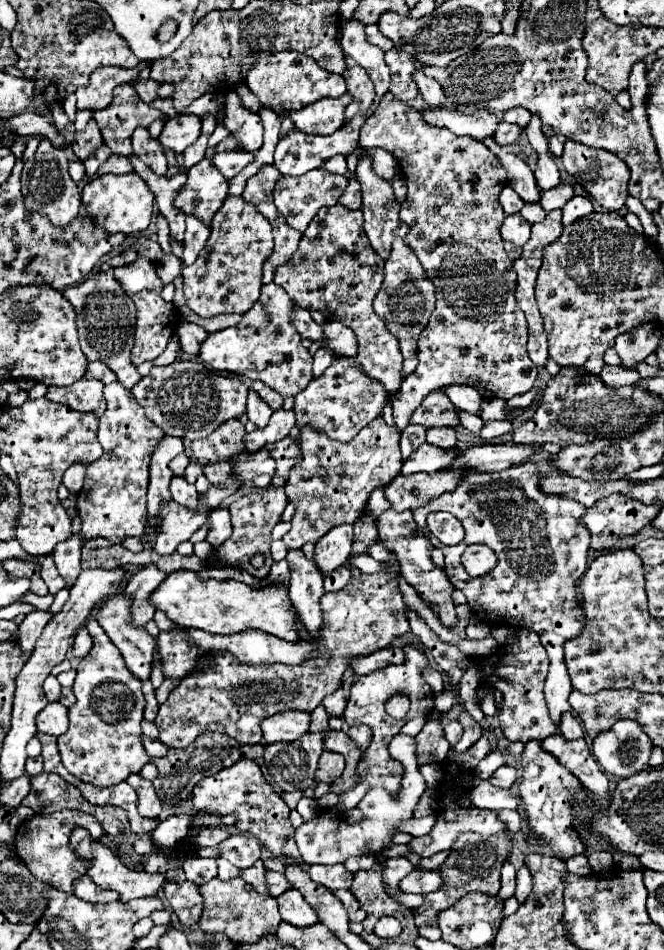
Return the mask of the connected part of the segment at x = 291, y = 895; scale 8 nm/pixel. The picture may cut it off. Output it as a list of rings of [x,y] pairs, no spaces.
[[[287,889],[283,895],[277,897],[277,903],[283,921],[297,927],[307,927],[317,923],[317,913],[309,907],[309,903],[301,899],[301,893],[297,889]]]

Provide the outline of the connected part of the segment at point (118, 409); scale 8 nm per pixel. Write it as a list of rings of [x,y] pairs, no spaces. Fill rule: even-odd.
[[[119,381],[105,385],[103,393],[107,410],[99,418],[97,437],[105,451],[99,461],[87,465],[85,483],[77,495],[77,511],[83,521],[81,537],[71,537],[53,549],[59,575],[67,583],[75,583],[81,573],[81,548],[85,539],[107,537],[111,543],[121,543],[127,535],[141,537],[147,523],[145,495],[149,483],[149,451],[153,451],[157,439],[165,435],[145,417],[145,411],[135,401],[133,393]]]

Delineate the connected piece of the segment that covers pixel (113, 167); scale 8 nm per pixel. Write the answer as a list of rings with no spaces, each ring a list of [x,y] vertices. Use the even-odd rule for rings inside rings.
[[[111,155],[109,161],[97,171],[97,175],[101,173],[133,173],[133,165],[129,161],[129,157],[123,157],[123,155]]]

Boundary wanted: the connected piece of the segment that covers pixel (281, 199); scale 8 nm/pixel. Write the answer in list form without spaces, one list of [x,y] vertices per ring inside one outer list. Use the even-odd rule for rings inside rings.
[[[313,169],[301,177],[283,175],[275,185],[275,205],[293,229],[305,231],[305,227],[309,225],[309,221],[315,217],[315,213],[321,207],[331,207],[339,201],[347,183],[349,183],[349,179],[345,175],[335,175],[335,173],[329,173],[325,169]]]

